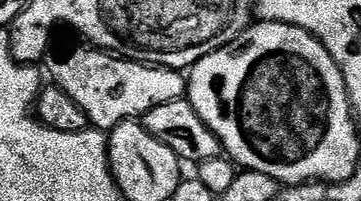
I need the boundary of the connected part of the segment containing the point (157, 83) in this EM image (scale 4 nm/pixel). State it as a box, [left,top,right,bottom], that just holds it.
[46,46,186,130]

